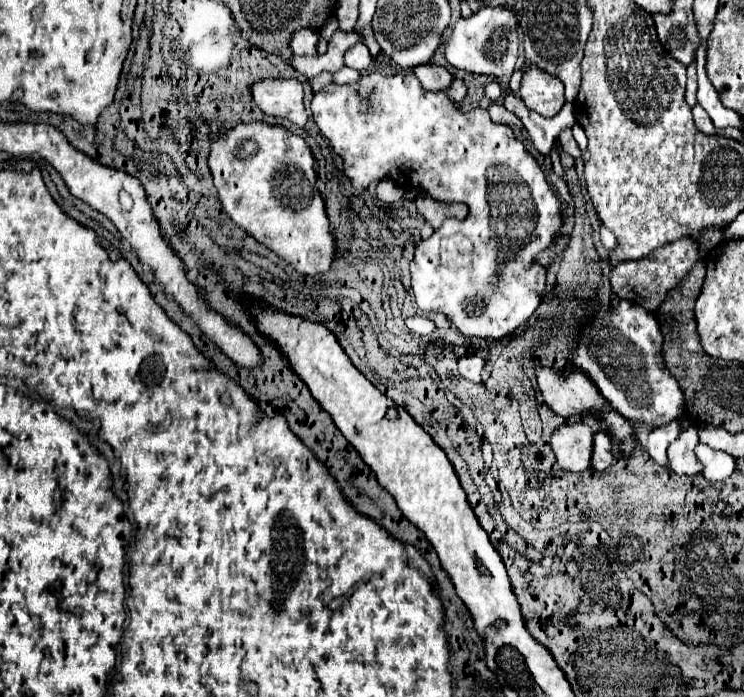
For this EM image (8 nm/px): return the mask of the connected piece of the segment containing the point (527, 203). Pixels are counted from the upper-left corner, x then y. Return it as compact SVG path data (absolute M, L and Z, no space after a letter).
M371 73L355 85L329 83L315 93L311 111L317 127L343 159L343 173L351 177L355 189L363 191L373 181L393 179L401 187L421 185L435 199L459 201L469 207L469 215L463 221L447 219L429 239L417 245L411 261L411 287L419 309L445 313L463 335L499 341L525 327L541 305L541 293L547 287L547 267L537 263L537 255L557 239L563 225L563 205L513 129L493 123L481 107L471 113L459 111L453 101L463 97L465 85L459 79L449 89L433 93L423 89L413 73L391 77Z

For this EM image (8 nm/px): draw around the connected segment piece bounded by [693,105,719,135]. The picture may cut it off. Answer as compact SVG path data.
M695 105L693 107L693 121L695 121L695 125L697 125L697 129L699 131L703 131L703 133L719 133L719 129L711 123L711 117L707 115L707 111L703 111L703 107L701 105Z

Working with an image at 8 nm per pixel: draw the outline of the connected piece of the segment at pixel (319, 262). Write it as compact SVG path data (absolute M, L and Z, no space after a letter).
M239 123L235 129L221 135L211 145L209 169L213 173L213 181L219 191L219 201L225 213L253 239L269 247L301 275L315 277L331 269L331 263L337 253L337 237L331 233L331 223L327 217L325 203L315 187L317 171L315 171L313 151L301 135L295 135L281 125Z

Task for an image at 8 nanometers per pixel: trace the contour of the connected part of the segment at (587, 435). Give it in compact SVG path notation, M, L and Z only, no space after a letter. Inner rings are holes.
M565 423L555 429L551 437L551 447L559 467L575 473L591 469L593 437L593 429L585 423Z

